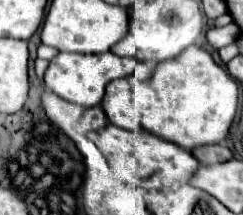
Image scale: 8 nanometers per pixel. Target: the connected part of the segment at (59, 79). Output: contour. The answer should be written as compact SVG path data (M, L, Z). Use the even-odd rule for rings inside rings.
M58 53L44 75L44 83L50 91L54 91L56 95L60 95L62 99L82 105L82 107L94 107L102 103L106 85L114 79L120 77L134 77L138 81L144 81L146 77L150 77L152 73L152 65L150 63L142 63L130 57L118 57L114 53L102 53L102 55L82 55L82 53Z

